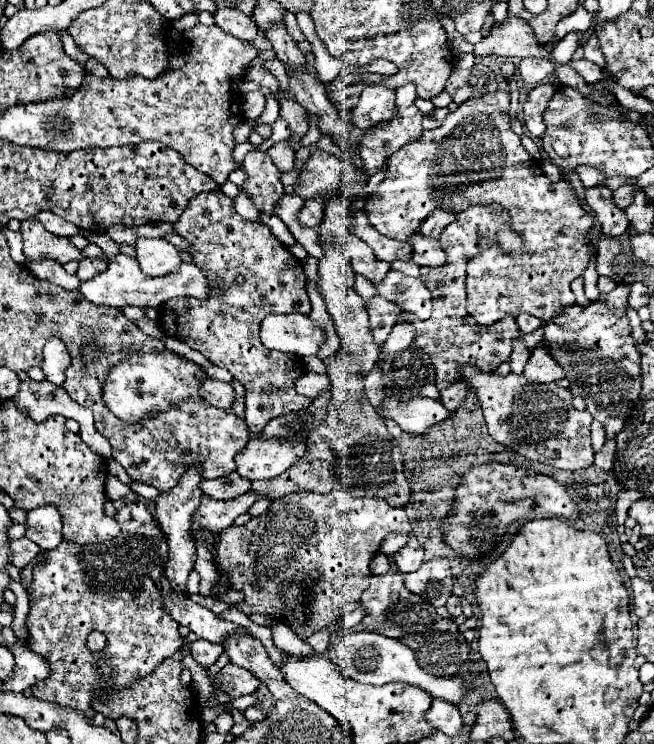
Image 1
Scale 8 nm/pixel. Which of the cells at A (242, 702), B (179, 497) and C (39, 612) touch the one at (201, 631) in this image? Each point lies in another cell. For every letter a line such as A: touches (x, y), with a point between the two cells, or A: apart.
A: apart
B: touches (181, 594)
C: touches (167, 611)

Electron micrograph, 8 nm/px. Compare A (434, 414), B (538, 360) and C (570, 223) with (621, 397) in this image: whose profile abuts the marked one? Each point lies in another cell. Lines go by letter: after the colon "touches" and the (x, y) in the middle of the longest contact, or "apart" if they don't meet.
A: apart
B: touches (553, 358)
C: touches (559, 312)

